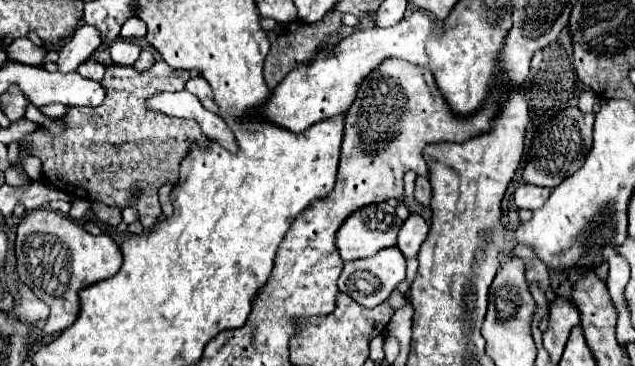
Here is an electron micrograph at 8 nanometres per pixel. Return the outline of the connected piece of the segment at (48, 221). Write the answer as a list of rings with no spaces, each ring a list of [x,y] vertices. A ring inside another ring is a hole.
[[[40,208],[26,214],[18,224],[16,260],[20,280],[28,284],[30,290],[50,306],[50,316],[44,332],[54,334],[62,332],[78,318],[78,292],[82,288],[110,278],[120,270],[122,252],[110,236],[92,236],[78,222],[72,222],[70,218],[52,210]]]

